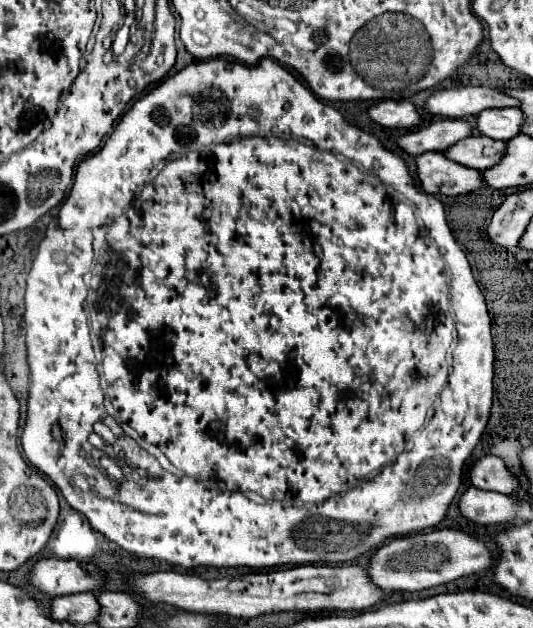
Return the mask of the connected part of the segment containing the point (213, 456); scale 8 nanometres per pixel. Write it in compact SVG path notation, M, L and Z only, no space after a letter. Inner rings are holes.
M227 56L195 62L143 94L121 118L103 148L85 156L85 160L75 170L71 192L63 202L57 220L59 224L51 224L45 232L45 238L39 242L27 276L23 318L27 328L29 398L27 418L21 432L21 446L27 460L61 490L69 506L81 512L93 530L101 532L131 554L141 558L157 558L169 564L179 564L183 568L273 568L283 564L351 562L381 546L389 538L433 528L447 516L449 504L461 486L463 464L481 440L481 434L489 422L489 414L469 412L491 410L491 318L485 298L473 278L471 266L459 244L451 238L453 234L449 230L443 204L435 196L417 188L407 162L393 150L387 150L375 134L347 122L339 110L317 100L301 80L297 80L289 70L271 58L263 58L253 66ZM219 96L221 108L213 106L217 112L211 112L211 108L203 110L203 106L209 106L211 102L217 104ZM211 144L225 144L225 150L215 152L215 148L209 148L209 154L207 150L187 153L187 150L203 150ZM455 316L459 344L452 359L449 348L453 342ZM119 448L125 462L129 466L143 466L143 470L151 475L151 480L147 480L145 488L133 488L133 500L129 500L125 494L123 500L115 498L113 502L105 498L105 494L119 484L121 467L107 455L118 454Z

